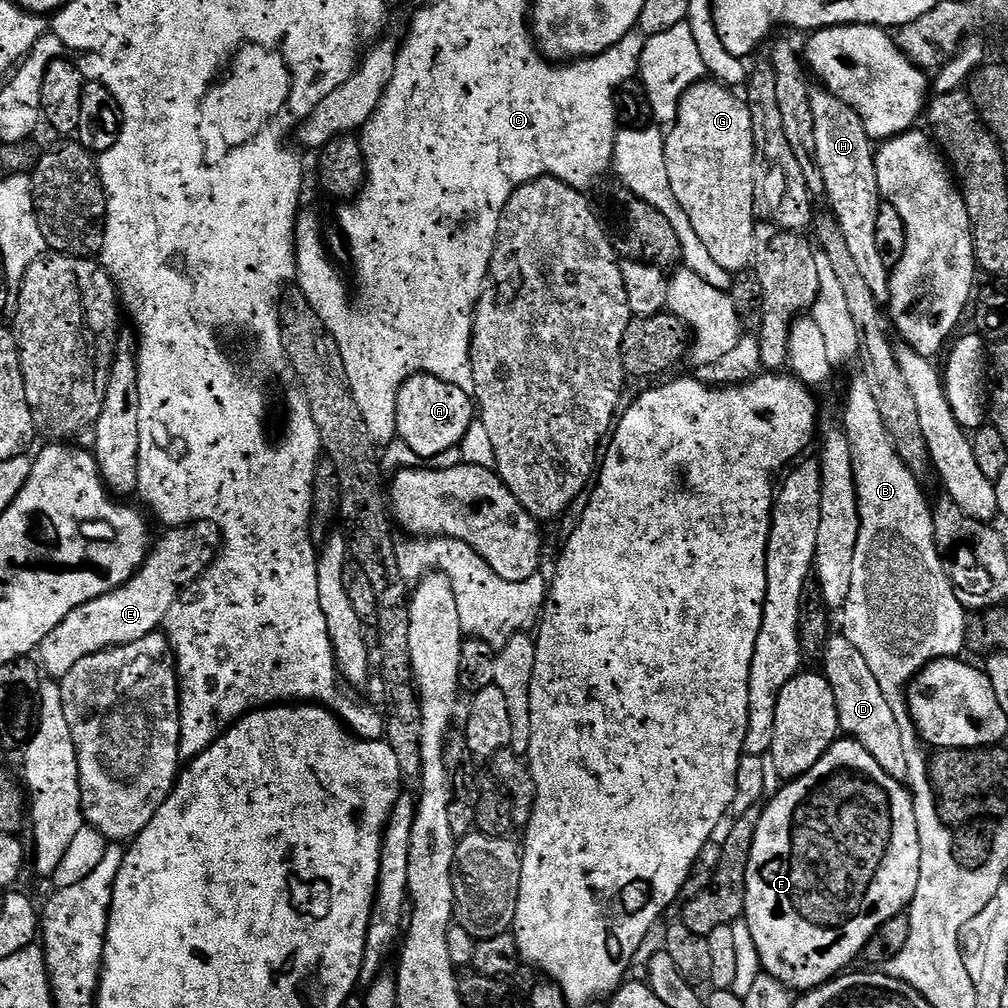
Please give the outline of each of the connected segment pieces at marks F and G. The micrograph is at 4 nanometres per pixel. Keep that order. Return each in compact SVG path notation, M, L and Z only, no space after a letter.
M838 738L818 758L818 762L806 774L789 779L788 784L772 801L763 805L764 813L759 813L754 834L753 849L750 850L749 866L745 880L745 906L742 919L749 924L753 935L754 946L757 947L760 967L765 973L778 982L782 982L789 990L807 994L814 988L820 988L829 980L836 979L845 971L844 968L852 959L859 957L864 951L866 942L890 918L901 915L911 905L914 894L918 890L920 863L922 862L922 846L918 842L918 818L914 818L914 802L911 791L901 781L896 780L878 762L874 762L870 750L851 738Z
M701 82L694 85L682 98L680 109L676 115L676 123L667 129L664 149L666 150L666 174L670 174L670 190L674 190L674 198L678 198L678 206L690 214L690 223L694 225L694 231L697 232L698 238L702 238L702 243L706 245L706 250L710 250L714 262L722 266L722 270L733 274L743 273L744 267L753 263L756 254L756 225L758 219L755 212L755 138L754 123L752 123L752 114L747 103L735 96L737 94L731 87L725 87L719 82Z

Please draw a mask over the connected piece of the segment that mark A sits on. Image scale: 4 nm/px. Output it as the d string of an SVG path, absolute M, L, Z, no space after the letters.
M412 376L399 390L396 411L397 437L416 456L431 458L457 447L474 419L474 400L450 382L433 376Z

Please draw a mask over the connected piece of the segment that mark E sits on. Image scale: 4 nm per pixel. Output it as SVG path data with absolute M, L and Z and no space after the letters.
M195 520L180 528L168 528L165 533L157 544L155 541L151 545L144 565L126 583L110 594L102 594L102 598L94 598L70 610L70 614L46 634L38 649L38 664L45 677L59 682L82 662L82 658L138 642L157 631L180 593L204 575L222 547L220 527L209 520Z

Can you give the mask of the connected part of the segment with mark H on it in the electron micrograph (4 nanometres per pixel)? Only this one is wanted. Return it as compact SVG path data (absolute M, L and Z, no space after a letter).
M816 90L812 93L814 110L814 130L818 145L818 166L824 179L822 191L828 195L831 215L836 217L842 234L846 234L846 243L858 271L881 302L887 301L890 269L878 255L878 245L874 229L878 222L878 210L882 203L878 174L876 173L876 154L874 141L866 134L862 118L842 98L827 90Z

